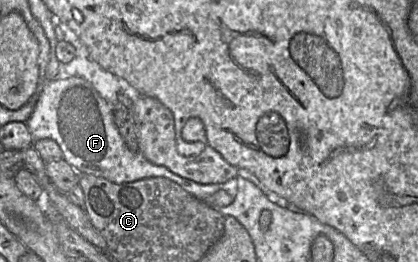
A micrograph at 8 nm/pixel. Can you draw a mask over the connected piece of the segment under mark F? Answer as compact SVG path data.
M84 78L45 81L26 126L34 141L52 139L58 143L63 160L80 174L102 177L117 184L149 177L165 177L185 190L182 184L185 180L181 176L165 166L151 163L141 152L133 152L127 147L114 123L113 108Z

